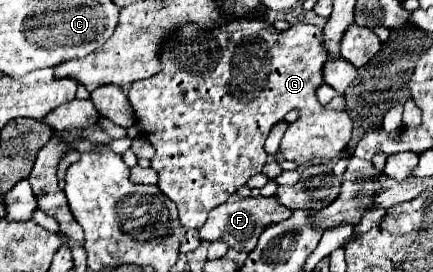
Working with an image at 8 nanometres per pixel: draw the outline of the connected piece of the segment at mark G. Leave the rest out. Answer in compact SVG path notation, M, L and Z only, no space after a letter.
M241 20L241 22L227 22L225 26L217 28L217 30L205 30L205 28L197 28L197 26L185 26L185 30L177 30L177 34L173 34L173 38L169 38L169 42L165 44L165 50L163 50L163 68L159 74L147 78L147 80L139 80L139 82L133 82L131 84L131 90L129 90L129 102L135 110L135 120L137 124L141 126L141 130L145 130L145 136L147 140L153 144L155 148L155 156L151 160L151 168L157 172L159 176L159 182L157 182L157 188L167 196L171 198L177 208L179 208L179 222L183 228L201 228L205 224L205 218L209 214L211 208L215 208L217 204L225 202L231 194L235 194L251 176L255 176L257 172L261 172L265 160L267 160L267 152L263 148L265 144L265 138L271 130L271 126L279 120L283 120L283 116L297 108L301 112L309 112L309 114L323 114L325 112L325 118L313 118L313 122L301 122L301 118L297 118L293 124L289 124L289 128L285 130L285 136L283 136L283 144L281 144L281 150L283 150L283 156L285 160L293 160L297 164L309 164L313 162L313 158L335 158L345 146L347 142L351 140L351 118L349 114L327 114L327 110L319 104L319 100L315 98L315 88L323 82L321 78L321 66L327 62L329 58L329 52L327 48L323 46L323 30L319 26L313 26L313 24L297 24L297 26L291 26L283 32L275 30L271 24L263 22L263 20Z

